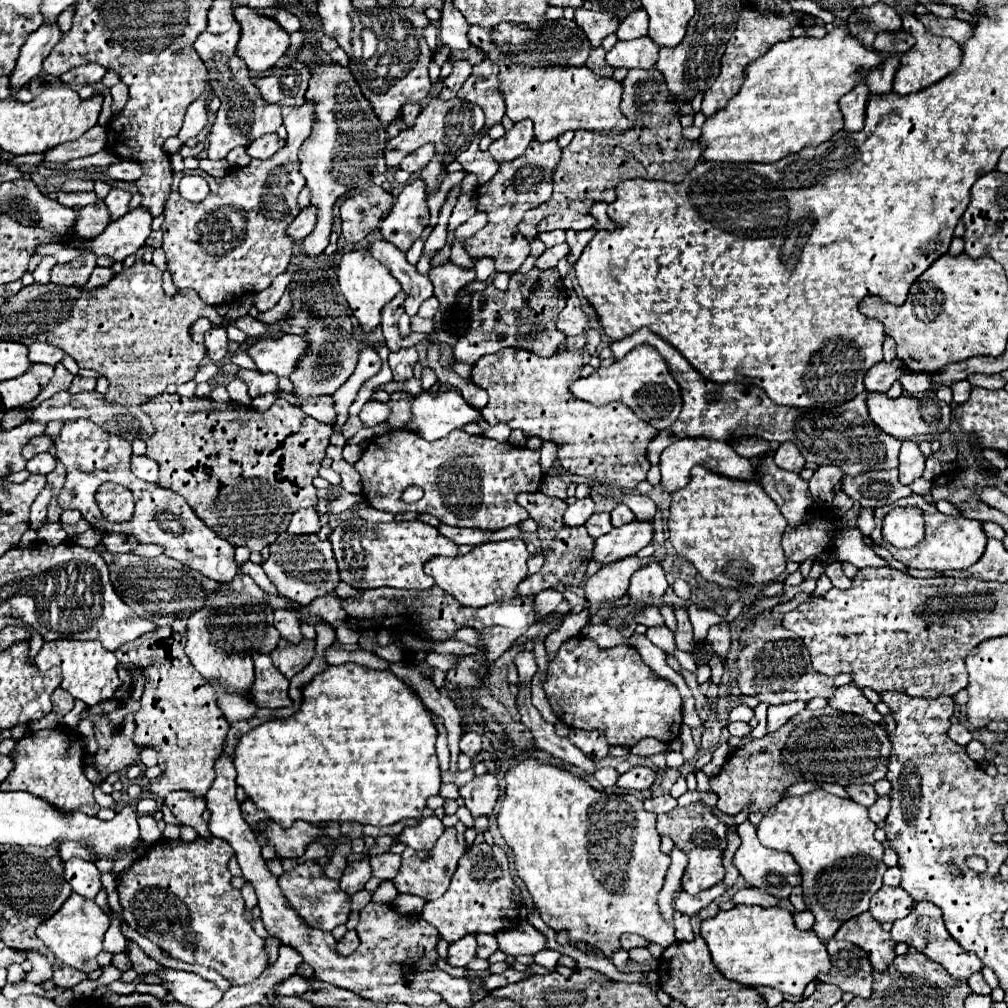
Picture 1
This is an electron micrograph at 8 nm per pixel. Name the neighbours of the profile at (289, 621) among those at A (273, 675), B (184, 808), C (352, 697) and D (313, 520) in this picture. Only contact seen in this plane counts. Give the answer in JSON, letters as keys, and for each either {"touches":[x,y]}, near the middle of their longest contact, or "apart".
{"A":"apart","B":"apart","C":"apart","D":"apart"}

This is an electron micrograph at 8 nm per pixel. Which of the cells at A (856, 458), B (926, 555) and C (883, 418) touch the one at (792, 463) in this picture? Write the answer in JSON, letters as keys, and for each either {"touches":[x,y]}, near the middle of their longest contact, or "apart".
{"A":{"touches":[797,449]},"B":"apart","C":"apart"}

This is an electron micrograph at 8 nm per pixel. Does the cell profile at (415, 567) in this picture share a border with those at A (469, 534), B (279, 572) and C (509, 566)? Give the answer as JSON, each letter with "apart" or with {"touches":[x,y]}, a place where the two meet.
{"A":{"touches":[447,536]},"B":{"touches":[335,559]},"C":{"touches":[429,559]}}

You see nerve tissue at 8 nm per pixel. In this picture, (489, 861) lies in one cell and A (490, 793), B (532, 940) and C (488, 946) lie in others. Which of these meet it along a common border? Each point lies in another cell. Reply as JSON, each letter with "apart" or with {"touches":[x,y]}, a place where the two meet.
{"A":"apart","B":{"touches":[507,928]},"C":{"touches":[486,933]}}

